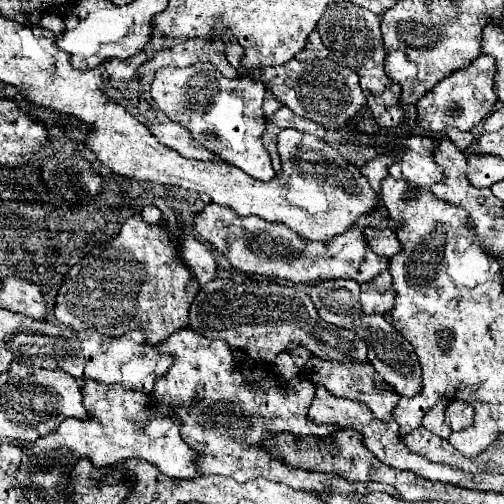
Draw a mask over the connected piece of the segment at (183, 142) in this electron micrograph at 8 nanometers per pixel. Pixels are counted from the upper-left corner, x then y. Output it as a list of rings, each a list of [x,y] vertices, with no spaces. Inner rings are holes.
[[[158,122],[158,124],[150,124],[148,130],[152,134],[156,134],[156,140],[160,140],[160,144],[180,152],[180,156],[184,158],[196,158],[196,160],[214,160],[214,154],[206,148],[202,148],[186,128],[182,128],[176,122]]]

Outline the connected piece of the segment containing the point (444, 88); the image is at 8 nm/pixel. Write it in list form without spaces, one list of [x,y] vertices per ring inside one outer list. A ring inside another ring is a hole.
[[[478,56],[470,66],[452,72],[444,80],[440,80],[434,90],[426,92],[418,104],[416,104],[416,118],[420,128],[426,134],[444,134],[448,126],[454,126],[458,130],[472,130],[478,126],[488,112],[494,110],[496,94],[492,92],[494,86],[494,74],[496,74],[496,62],[492,56]]]

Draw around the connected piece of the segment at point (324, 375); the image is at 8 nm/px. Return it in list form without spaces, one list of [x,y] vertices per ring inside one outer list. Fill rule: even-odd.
[[[310,356],[310,360],[306,362],[306,376],[316,382],[322,384],[326,390],[330,390],[336,396],[342,398],[352,398],[352,400],[360,400],[364,404],[368,404],[368,408],[374,412],[376,418],[388,422],[392,420],[390,412],[396,406],[396,402],[400,400],[400,396],[392,390],[392,386],[386,380],[380,380],[380,374],[374,372],[374,368],[370,364],[336,364],[336,362],[328,362],[328,360],[320,360],[318,356]]]

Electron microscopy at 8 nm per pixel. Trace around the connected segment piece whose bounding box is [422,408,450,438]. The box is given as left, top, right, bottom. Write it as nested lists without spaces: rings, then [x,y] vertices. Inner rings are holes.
[[[434,408],[434,410],[432,410],[432,420],[422,420],[422,426],[424,426],[426,430],[430,430],[432,434],[440,436],[440,438],[448,438],[448,436],[450,436],[448,426],[444,424],[444,410],[446,410],[446,408]]]

